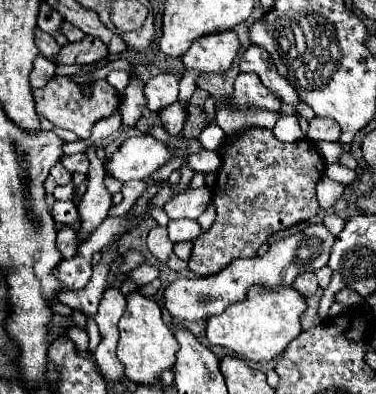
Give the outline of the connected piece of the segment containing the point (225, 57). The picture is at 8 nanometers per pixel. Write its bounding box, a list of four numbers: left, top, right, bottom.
[182,31,240,79]

